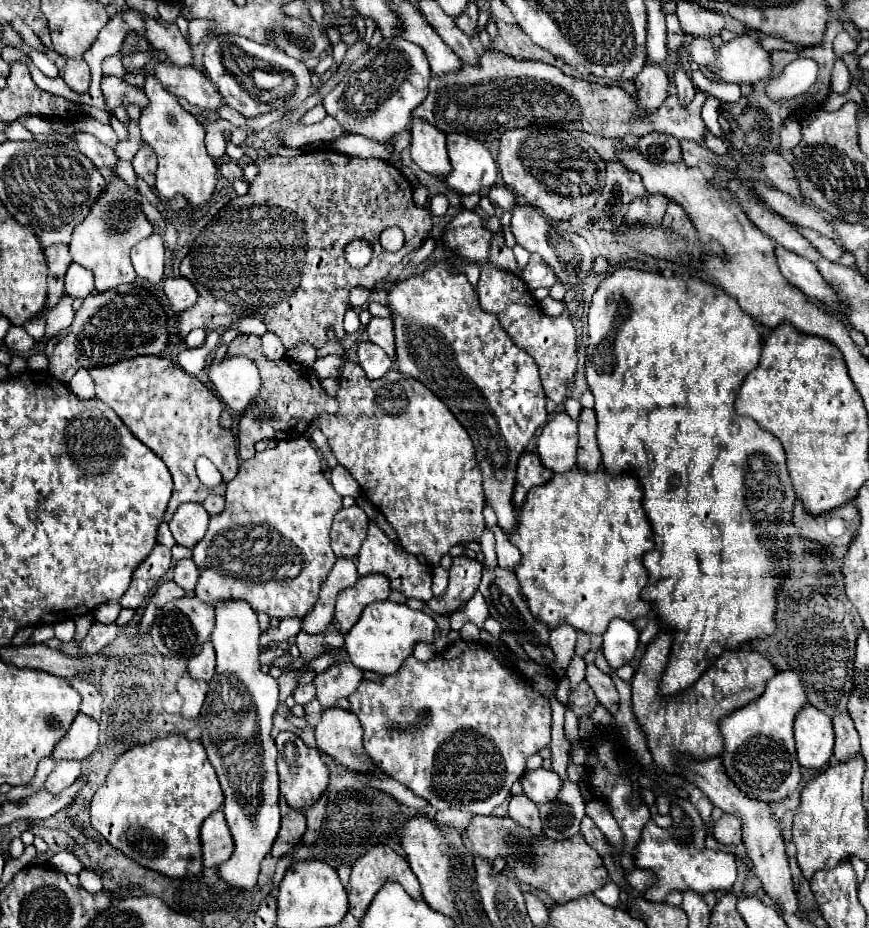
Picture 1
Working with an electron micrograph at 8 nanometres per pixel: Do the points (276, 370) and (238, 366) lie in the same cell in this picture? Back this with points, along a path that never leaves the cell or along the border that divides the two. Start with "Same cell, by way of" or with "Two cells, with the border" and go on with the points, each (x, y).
Two cells, with the border (227, 355), (230, 357), (248, 357), (257, 365), (262, 378), (260, 396), (256, 397), (255, 402), (251, 406), (246, 407), (246, 410), (241, 415)

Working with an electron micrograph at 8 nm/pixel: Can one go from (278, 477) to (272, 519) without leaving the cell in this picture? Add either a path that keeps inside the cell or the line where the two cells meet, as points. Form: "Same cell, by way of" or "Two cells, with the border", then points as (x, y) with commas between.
Same cell, by way of (287, 503), (278, 514)

